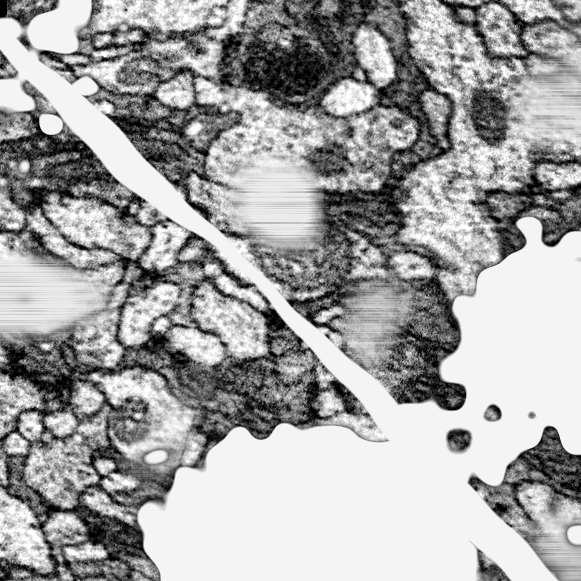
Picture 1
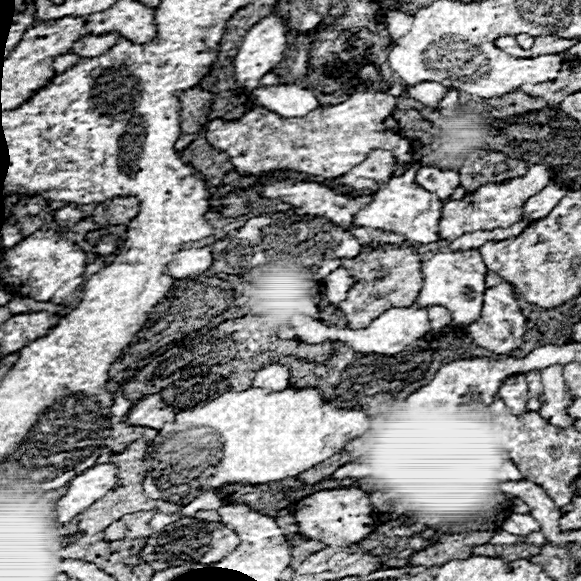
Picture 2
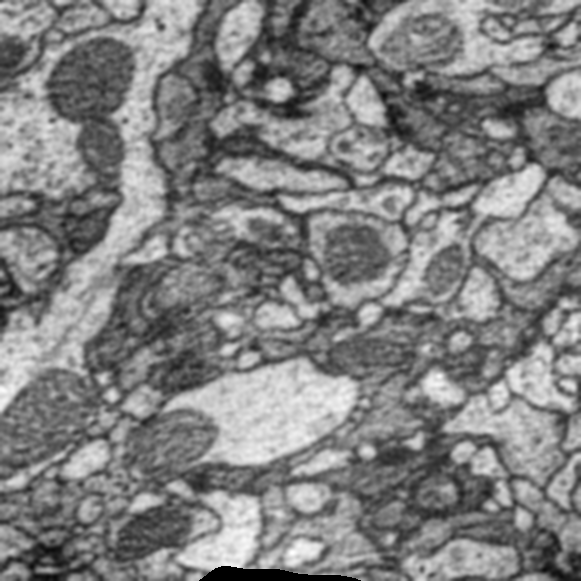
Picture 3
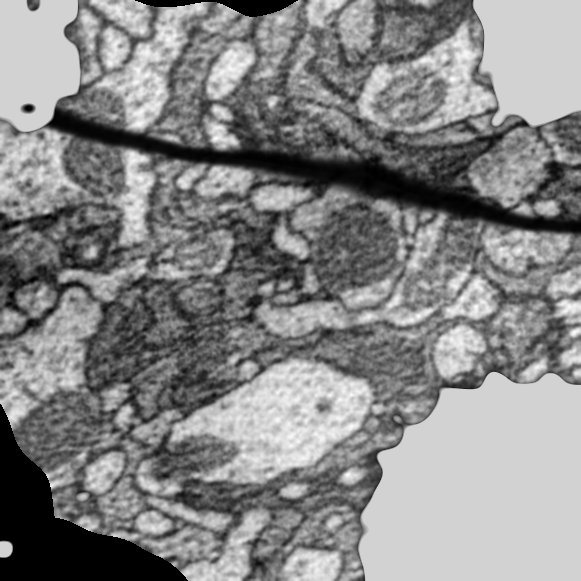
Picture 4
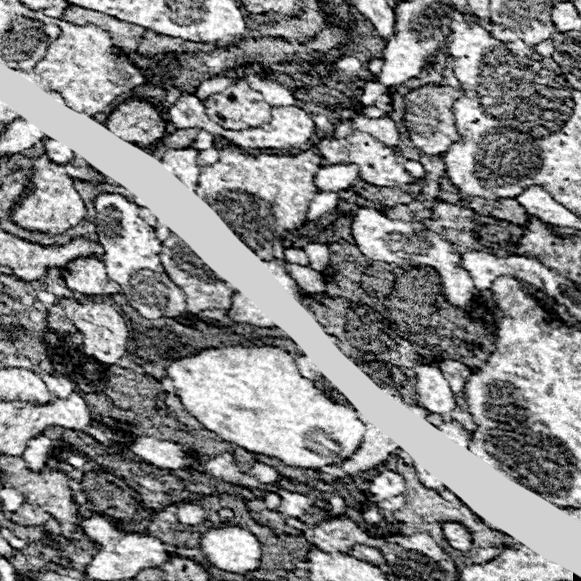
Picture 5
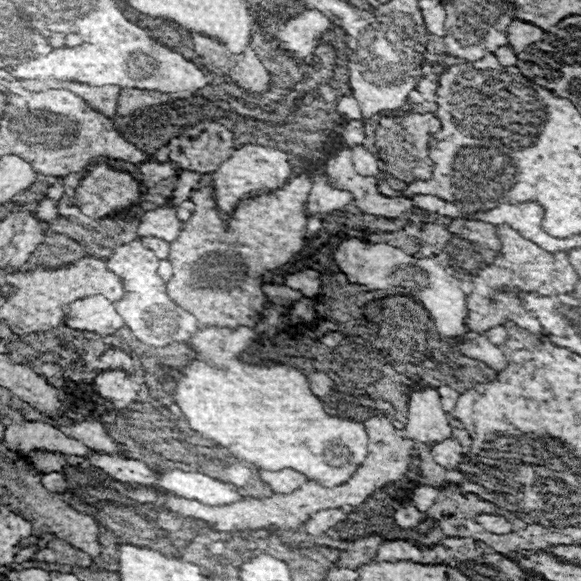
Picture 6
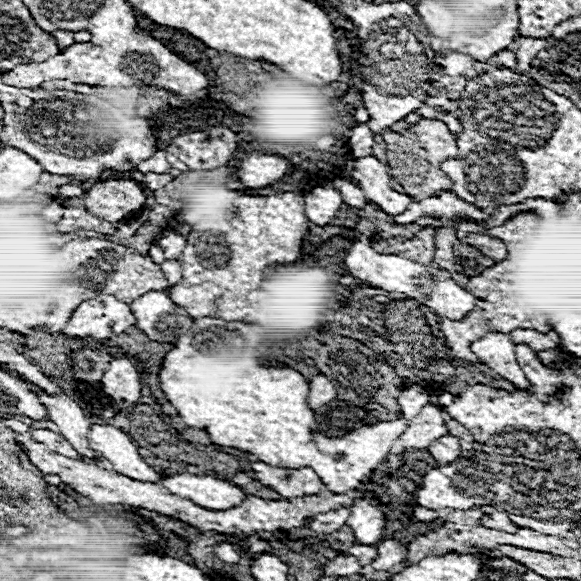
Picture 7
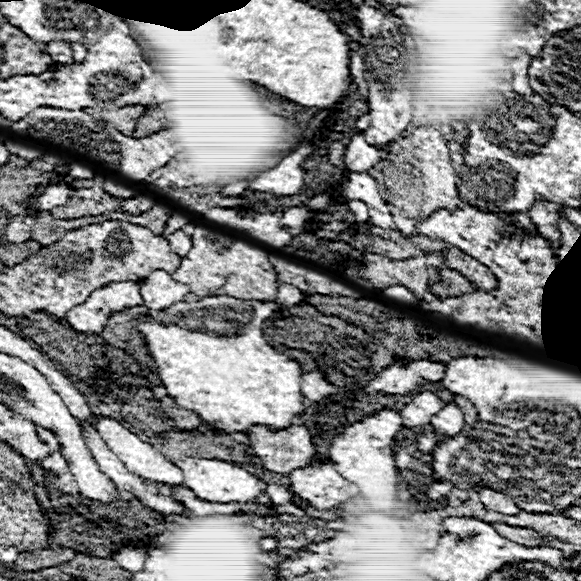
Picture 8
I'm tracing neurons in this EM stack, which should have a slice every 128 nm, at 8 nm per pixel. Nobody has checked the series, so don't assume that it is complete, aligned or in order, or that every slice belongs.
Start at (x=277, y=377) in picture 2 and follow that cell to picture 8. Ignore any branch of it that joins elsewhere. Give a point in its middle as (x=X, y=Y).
(x=315, y=388)

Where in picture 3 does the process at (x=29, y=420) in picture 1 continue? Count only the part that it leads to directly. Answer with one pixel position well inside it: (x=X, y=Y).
(x=570, y=385)

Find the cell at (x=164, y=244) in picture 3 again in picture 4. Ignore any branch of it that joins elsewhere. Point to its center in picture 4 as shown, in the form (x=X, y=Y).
(x=106, y=285)

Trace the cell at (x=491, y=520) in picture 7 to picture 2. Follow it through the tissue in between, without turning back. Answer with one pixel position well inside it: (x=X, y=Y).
(x=116, y=531)

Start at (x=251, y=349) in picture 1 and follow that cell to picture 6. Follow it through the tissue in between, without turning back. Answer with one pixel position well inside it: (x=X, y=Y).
(x=218, y=262)

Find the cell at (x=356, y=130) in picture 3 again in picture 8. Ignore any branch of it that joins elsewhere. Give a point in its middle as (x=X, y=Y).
(x=186, y=170)

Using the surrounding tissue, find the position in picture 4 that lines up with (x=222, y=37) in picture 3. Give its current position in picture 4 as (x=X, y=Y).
(x=209, y=86)

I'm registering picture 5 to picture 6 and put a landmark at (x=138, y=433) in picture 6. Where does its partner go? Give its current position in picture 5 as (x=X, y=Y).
(x=116, y=398)

